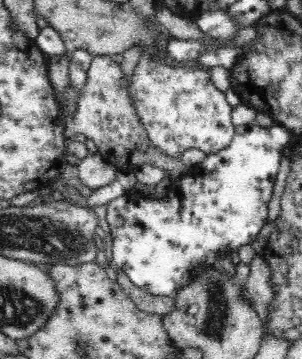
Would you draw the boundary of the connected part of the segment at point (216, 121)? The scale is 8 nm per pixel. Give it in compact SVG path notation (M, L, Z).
M146 55L140 59L133 72L131 95L135 99L139 119L143 121L149 139L167 155L181 155L189 148L197 148L207 155L215 154L227 148L234 137L236 127L232 123L232 106L228 103L226 95L217 91L209 81L207 68L203 69L192 63L174 64Z

